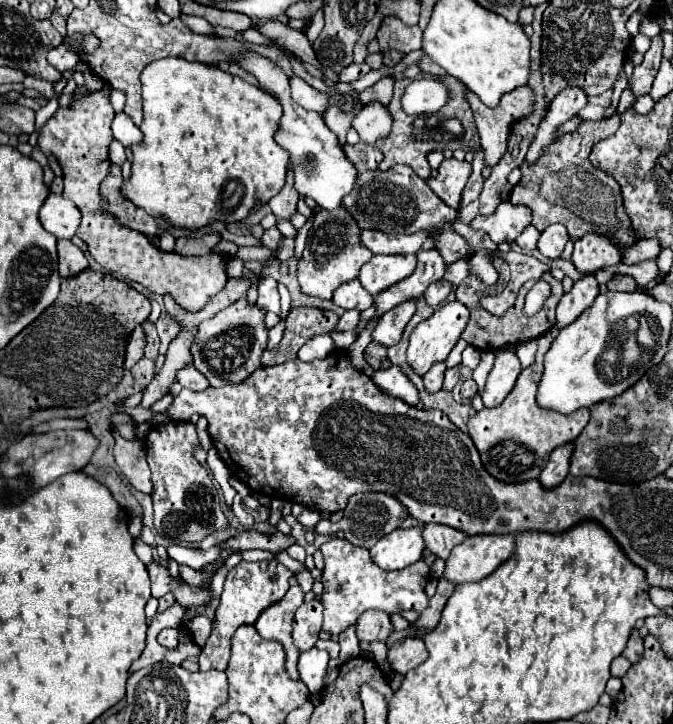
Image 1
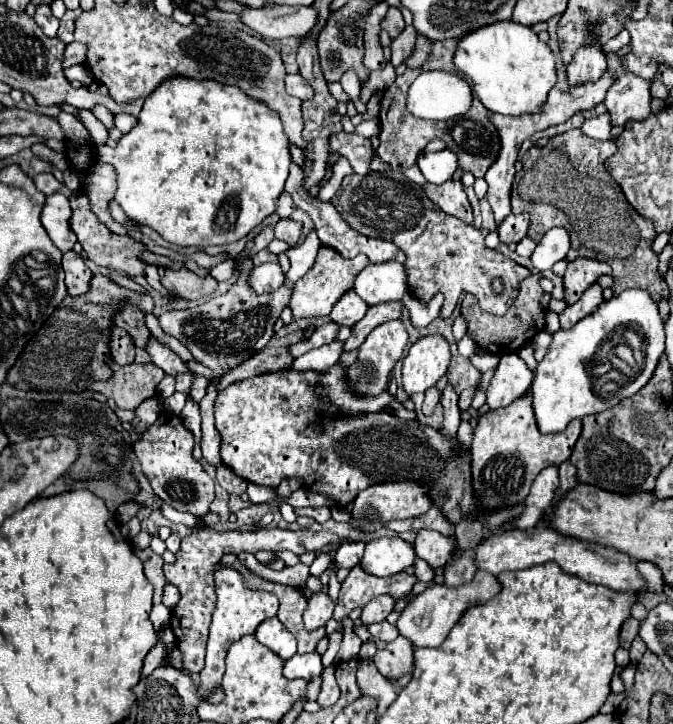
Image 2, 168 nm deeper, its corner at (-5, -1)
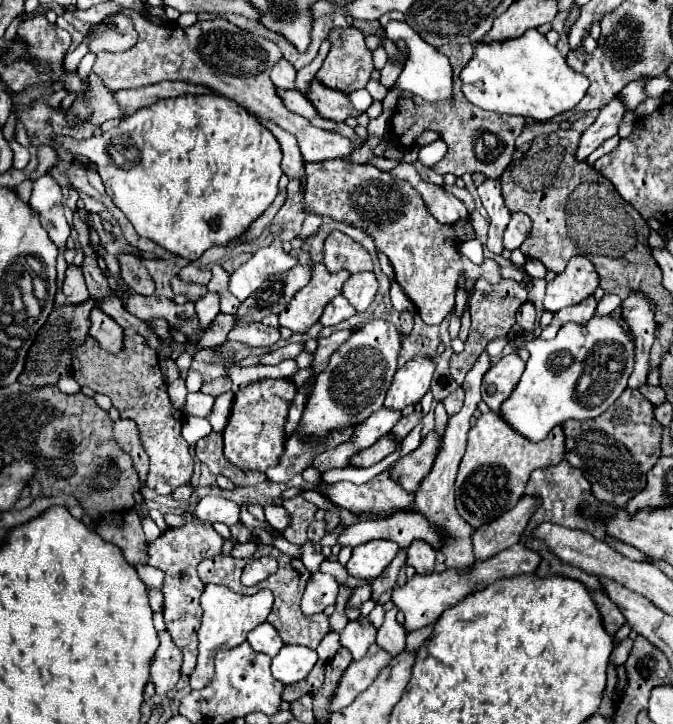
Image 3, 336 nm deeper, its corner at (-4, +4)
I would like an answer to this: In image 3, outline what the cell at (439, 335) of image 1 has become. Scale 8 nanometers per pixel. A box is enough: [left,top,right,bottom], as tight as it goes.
[386,355,436,409]

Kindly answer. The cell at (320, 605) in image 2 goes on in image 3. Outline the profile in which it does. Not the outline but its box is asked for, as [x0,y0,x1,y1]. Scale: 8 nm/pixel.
[302,573,338,617]

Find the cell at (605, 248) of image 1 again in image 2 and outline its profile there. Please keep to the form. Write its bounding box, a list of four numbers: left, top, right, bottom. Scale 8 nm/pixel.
[563,258,611,304]

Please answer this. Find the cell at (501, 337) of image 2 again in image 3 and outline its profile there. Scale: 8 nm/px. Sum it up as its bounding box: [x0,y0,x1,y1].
[450,279,528,385]

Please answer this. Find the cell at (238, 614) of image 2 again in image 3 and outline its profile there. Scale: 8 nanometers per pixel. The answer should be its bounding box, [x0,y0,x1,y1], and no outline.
[190,585,274,689]

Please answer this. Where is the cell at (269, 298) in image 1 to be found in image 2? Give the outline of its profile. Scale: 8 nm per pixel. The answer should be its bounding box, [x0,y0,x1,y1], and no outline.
[247,262,285,294]

